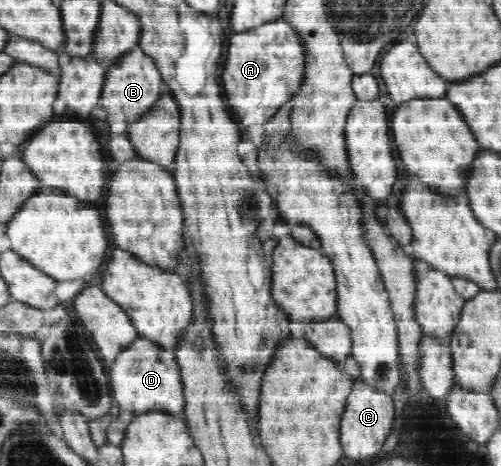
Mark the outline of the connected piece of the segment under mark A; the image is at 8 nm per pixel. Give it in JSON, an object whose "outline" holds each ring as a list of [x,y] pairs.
{"outline":[[[284,17],[263,23],[258,27],[240,33],[234,33],[231,35],[229,41],[230,44],[227,52],[227,59],[222,71],[222,87],[226,90],[226,101],[230,102],[230,108],[234,108],[234,115],[238,116],[238,120],[242,122],[242,125],[246,125],[246,127],[252,127],[252,125],[261,127],[278,111],[278,109],[282,107],[282,105],[286,104],[286,101],[292,100],[294,94],[298,93],[300,85],[304,83],[304,67],[306,67],[306,46],[304,46],[304,42],[302,42],[300,34],[298,34],[298,32],[296,32],[296,30],[292,28],[290,24],[288,24],[288,21],[286,21]]]}

